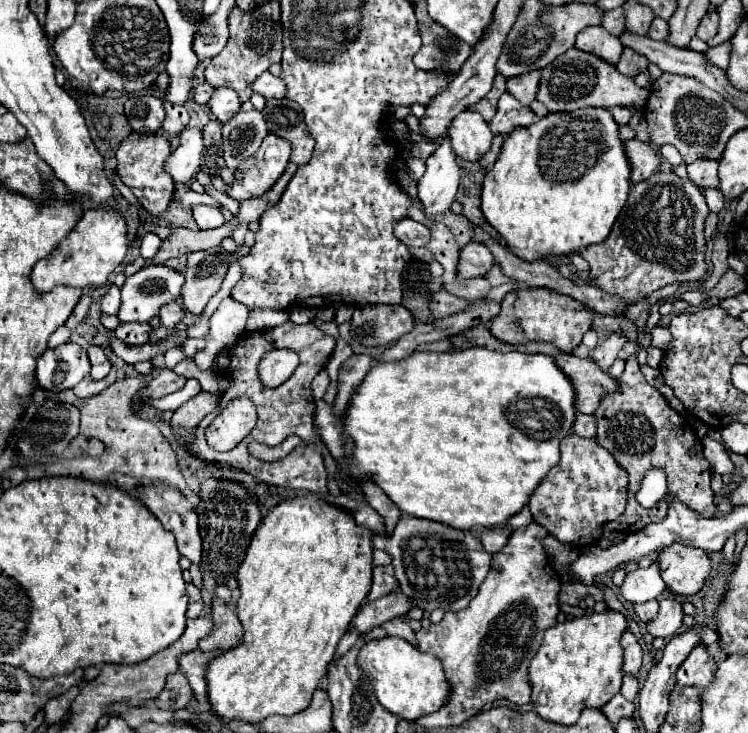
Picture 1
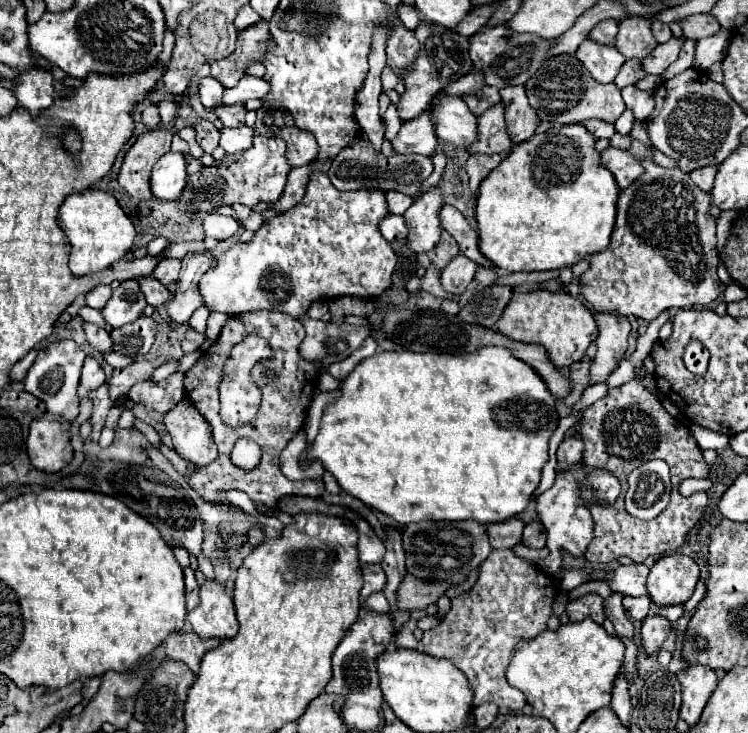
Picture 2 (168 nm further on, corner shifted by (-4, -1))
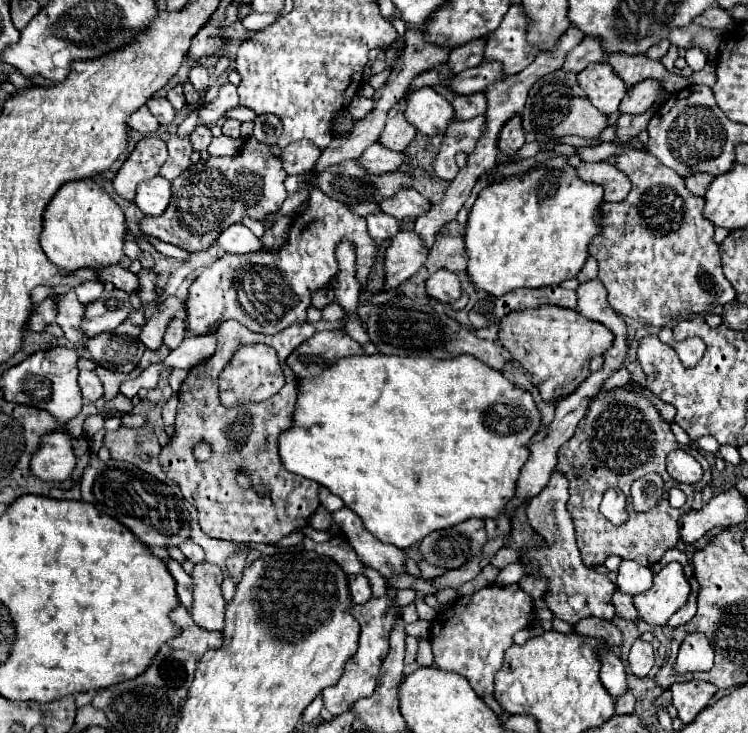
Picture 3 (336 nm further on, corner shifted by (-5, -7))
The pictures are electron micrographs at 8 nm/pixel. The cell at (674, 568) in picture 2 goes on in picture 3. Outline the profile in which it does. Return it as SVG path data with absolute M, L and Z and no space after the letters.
M669 563L653 577L653 587L635 595L633 599L643 621L663 627L667 619L687 603L689 593L691 583L685 577L683 565Z

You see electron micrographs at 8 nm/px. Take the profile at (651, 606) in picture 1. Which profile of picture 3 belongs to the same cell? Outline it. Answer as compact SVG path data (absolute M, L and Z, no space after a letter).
M615 591L613 595L613 605L615 605L615 613L623 619L629 619L629 621L637 621L639 619L639 613L633 605L633 597L631 595L625 595L625 593L619 593Z

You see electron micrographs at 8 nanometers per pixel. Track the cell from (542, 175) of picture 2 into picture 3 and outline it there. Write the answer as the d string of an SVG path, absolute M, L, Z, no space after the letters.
M567 155L549 157L523 175L503 177L485 187L471 207L465 229L465 249L469 255L467 273L471 281L475 287L501 297L517 287L545 287L573 279L589 257L591 239L601 233L601 205L603 187L583 181L575 173L575 167L569 165Z

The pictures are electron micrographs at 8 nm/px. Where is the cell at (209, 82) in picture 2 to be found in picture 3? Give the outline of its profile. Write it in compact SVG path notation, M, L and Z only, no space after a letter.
M193 67L191 73L189 73L189 81L193 83L193 87L203 93L209 89L209 73L205 67Z

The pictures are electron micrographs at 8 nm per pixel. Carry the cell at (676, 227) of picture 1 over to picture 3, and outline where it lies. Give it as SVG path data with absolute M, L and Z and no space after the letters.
M627 149L615 157L615 165L631 179L633 187L625 201L603 203L603 229L589 245L589 253L599 263L599 279L607 289L609 305L629 321L661 329L675 325L679 321L677 317L699 315L731 303L731 283L721 269L719 245L713 241L713 225L703 217L705 199L689 193L683 177L661 165L647 151Z

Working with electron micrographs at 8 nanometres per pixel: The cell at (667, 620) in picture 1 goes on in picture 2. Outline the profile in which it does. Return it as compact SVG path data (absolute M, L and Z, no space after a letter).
M648 615L642 621L642 629L640 629L640 641L642 641L642 649L646 651L646 655L652 655L660 649L662 641L668 637L672 625L668 619L658 617L658 615Z

